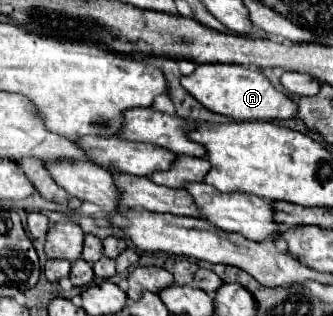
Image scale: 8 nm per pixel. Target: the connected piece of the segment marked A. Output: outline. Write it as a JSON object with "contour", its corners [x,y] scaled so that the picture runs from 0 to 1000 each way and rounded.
{"contour":[[[601,203],[571,241],[547,247],[547,272],[625,348],[709,386],[865,380],[895,361],[895,329],[853,291],[829,285],[787,228],[763,228],[715,203]]]}

